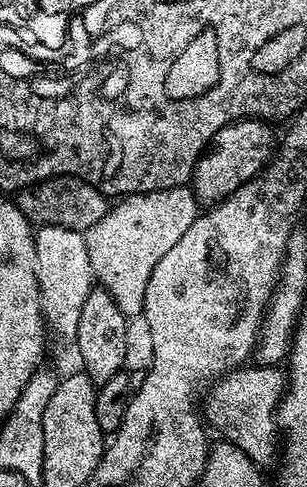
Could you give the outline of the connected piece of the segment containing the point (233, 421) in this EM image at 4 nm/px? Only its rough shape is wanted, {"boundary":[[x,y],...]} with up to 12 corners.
{"boundary":[[258,365],[205,396],[206,422],[260,469],[281,451],[281,381]]}

